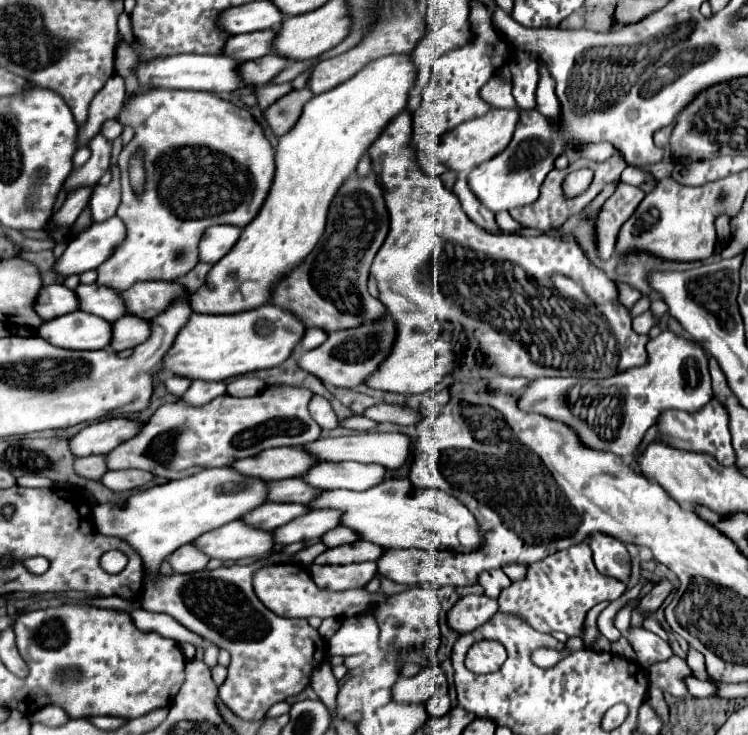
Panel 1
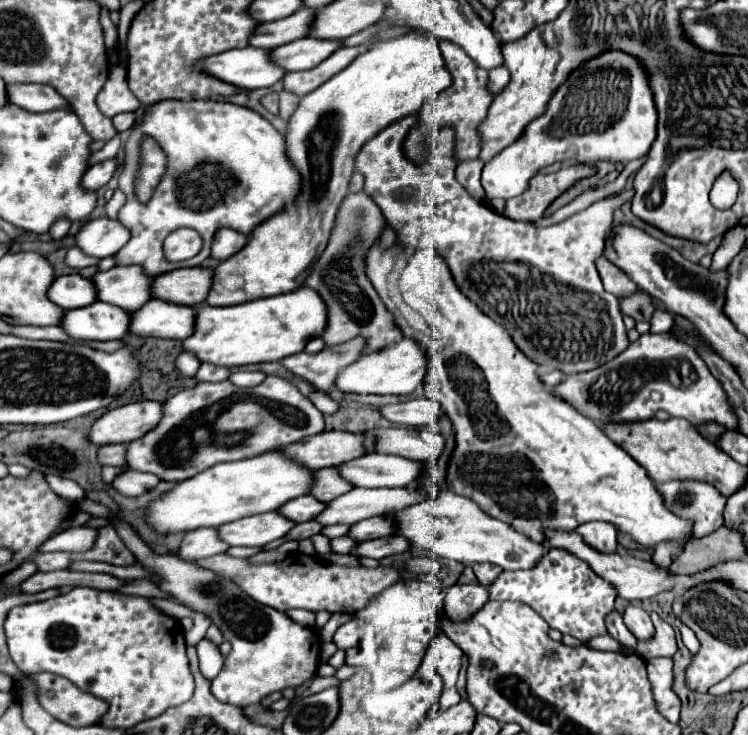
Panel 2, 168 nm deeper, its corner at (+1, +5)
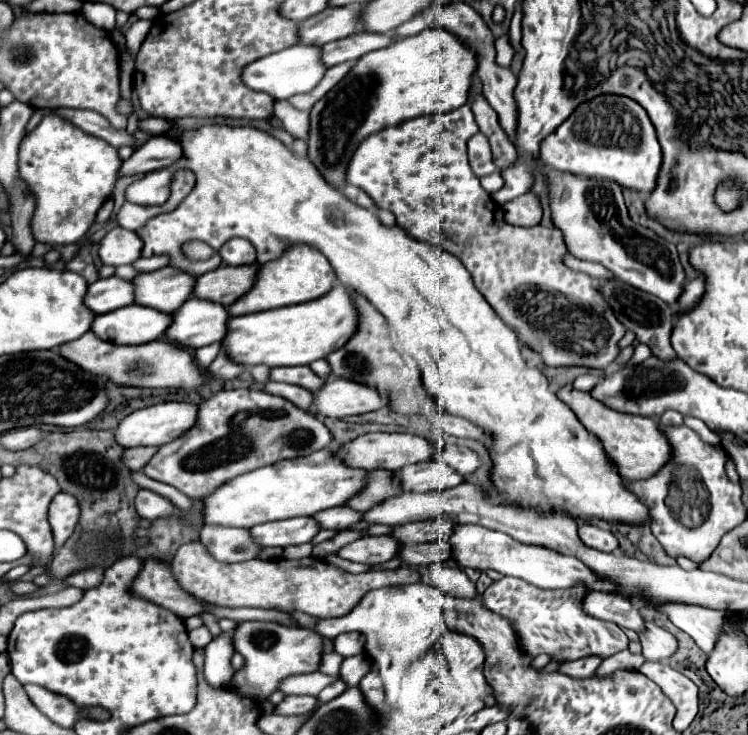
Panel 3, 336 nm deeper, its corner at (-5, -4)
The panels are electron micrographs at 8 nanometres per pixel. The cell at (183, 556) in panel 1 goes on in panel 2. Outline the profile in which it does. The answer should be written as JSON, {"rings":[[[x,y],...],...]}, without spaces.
{"rings":[[[199,528],[199,530],[191,530],[185,534],[181,548],[179,548],[179,556],[183,560],[199,560],[199,558],[215,556],[227,550],[229,546],[227,542],[219,538],[217,528]]]}

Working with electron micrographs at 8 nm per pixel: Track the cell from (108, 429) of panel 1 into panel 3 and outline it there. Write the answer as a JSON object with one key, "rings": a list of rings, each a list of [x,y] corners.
{"rings":[[[159,403],[153,407],[139,409],[131,415],[127,415],[119,427],[115,429],[117,445],[129,449],[129,447],[159,447],[165,445],[177,437],[181,437],[189,427],[193,427],[197,417],[197,405],[191,403]]]}

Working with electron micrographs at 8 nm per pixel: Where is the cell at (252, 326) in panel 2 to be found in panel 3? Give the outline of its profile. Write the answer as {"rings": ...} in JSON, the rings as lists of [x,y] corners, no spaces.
{"rings":[[[335,285],[329,293],[315,301],[289,305],[281,309],[269,309],[253,315],[241,315],[229,319],[229,335],[221,341],[227,349],[227,357],[239,365],[267,365],[289,367],[309,365],[315,359],[327,357],[331,351],[343,347],[355,333],[357,311],[351,295],[343,285]]]}

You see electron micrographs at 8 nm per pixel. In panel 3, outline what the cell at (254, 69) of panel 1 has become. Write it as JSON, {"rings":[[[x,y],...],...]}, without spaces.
{"rings":[[[353,33],[345,39],[331,41],[321,47],[321,59],[325,67],[333,67],[345,61],[357,61],[369,51],[387,47],[393,39],[389,35],[377,35],[377,33]]]}

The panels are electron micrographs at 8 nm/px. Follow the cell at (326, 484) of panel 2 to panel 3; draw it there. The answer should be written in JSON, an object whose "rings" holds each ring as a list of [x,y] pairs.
{"rings":[[[369,471],[365,477],[365,487],[349,501],[345,503],[347,507],[353,507],[355,511],[367,511],[375,503],[393,497],[401,493],[401,489],[395,485],[393,473],[391,471]]]}

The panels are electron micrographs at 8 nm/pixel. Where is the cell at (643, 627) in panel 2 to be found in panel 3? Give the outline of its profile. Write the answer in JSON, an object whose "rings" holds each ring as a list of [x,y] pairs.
{"rings":[[[591,591],[583,601],[583,609],[593,617],[599,617],[603,621],[613,621],[623,629],[633,629],[637,633],[645,631],[645,619],[627,599],[619,595]]]}

